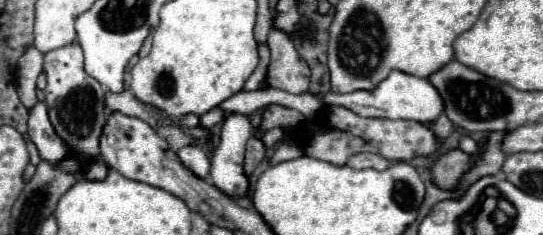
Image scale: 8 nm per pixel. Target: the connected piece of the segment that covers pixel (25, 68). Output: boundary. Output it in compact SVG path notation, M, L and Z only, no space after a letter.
M31 48L23 54L19 60L17 68L17 92L25 108L33 108L37 104L37 90L35 90L35 80L43 70L43 54L37 48Z

